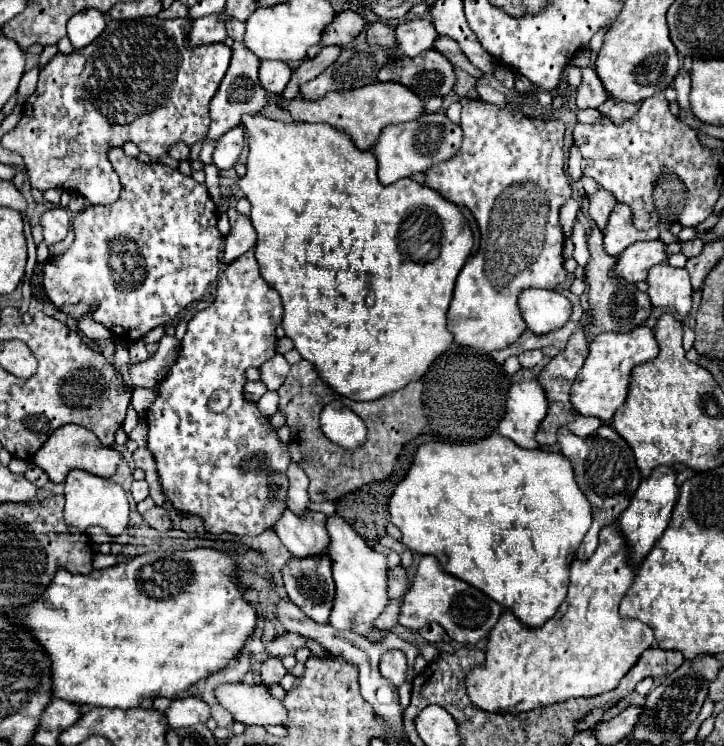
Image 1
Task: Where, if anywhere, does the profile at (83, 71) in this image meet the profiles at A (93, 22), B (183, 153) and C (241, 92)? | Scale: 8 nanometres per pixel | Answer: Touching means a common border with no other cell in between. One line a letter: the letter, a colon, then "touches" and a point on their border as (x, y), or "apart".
A: touches (95, 38)
B: touches (176, 143)
C: touches (216, 91)

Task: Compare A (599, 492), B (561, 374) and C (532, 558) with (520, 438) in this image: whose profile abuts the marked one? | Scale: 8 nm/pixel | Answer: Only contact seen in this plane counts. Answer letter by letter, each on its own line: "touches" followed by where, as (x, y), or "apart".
A: apart
B: touches (546, 409)
C: touches (515, 442)

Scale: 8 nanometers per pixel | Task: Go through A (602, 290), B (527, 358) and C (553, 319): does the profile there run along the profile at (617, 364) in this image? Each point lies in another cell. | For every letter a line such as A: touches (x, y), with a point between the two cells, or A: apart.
A: touches (615, 331)
B: apart
C: apart

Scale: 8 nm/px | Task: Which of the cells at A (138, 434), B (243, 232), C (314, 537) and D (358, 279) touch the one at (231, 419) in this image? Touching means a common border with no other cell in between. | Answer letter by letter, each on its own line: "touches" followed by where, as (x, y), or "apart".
A: touches (147, 431)
B: touches (240, 255)
C: touches (280, 517)
D: touches (269, 285)

